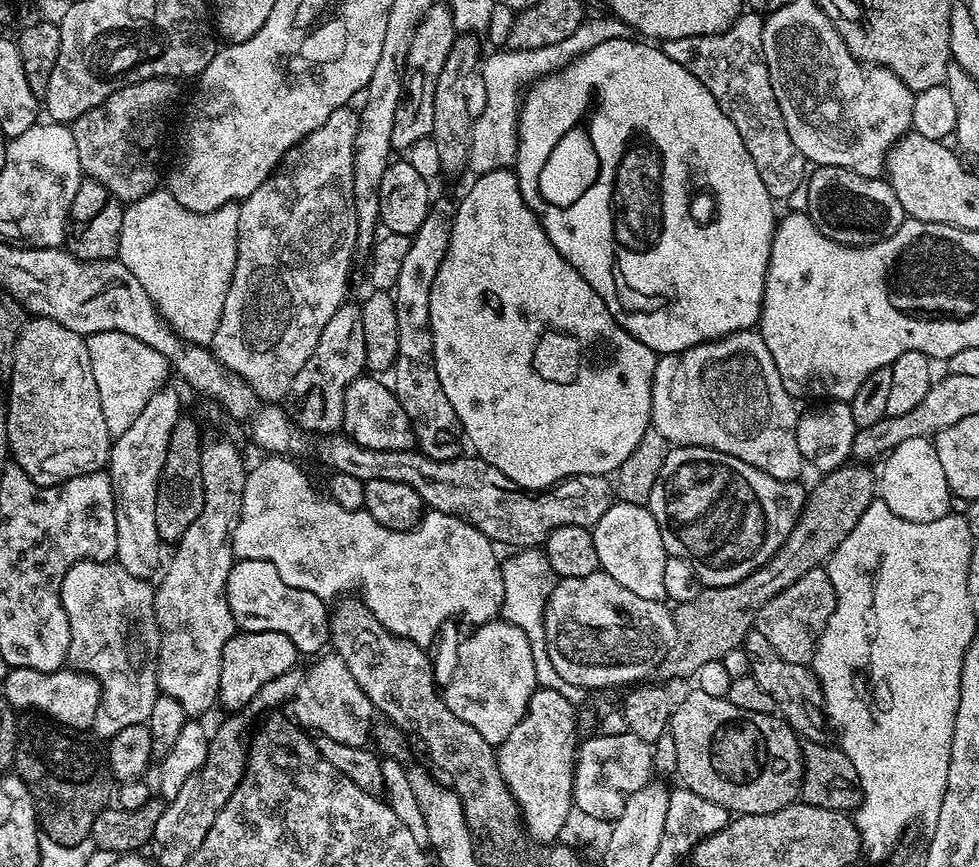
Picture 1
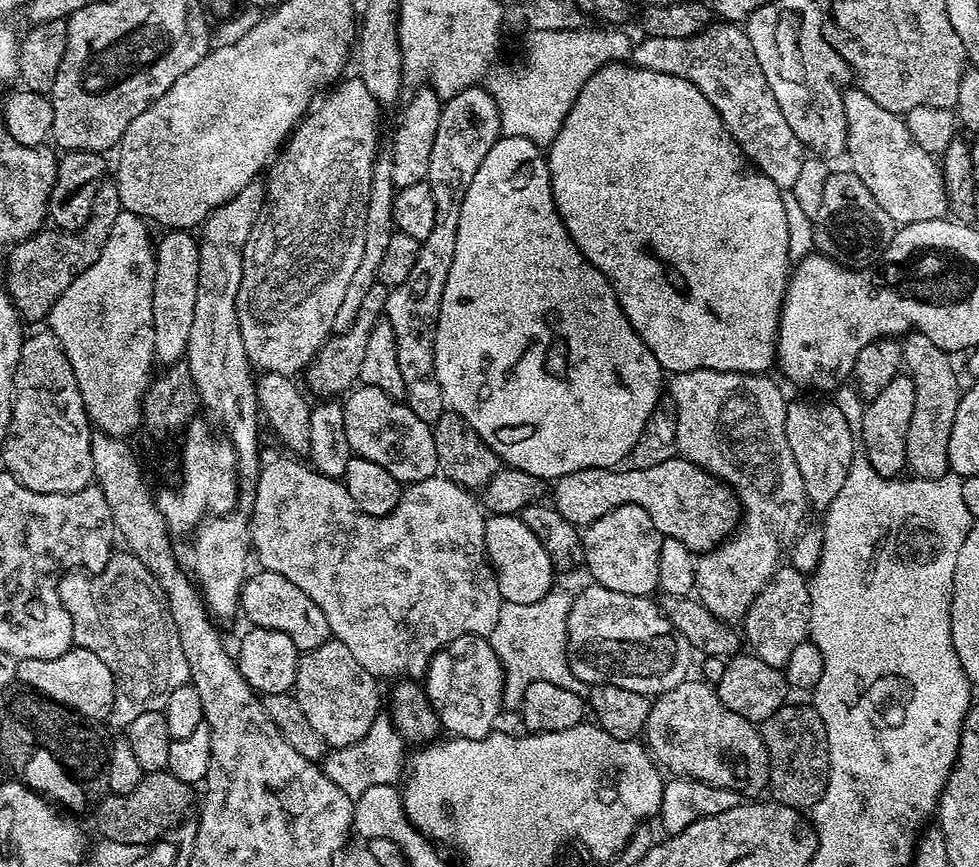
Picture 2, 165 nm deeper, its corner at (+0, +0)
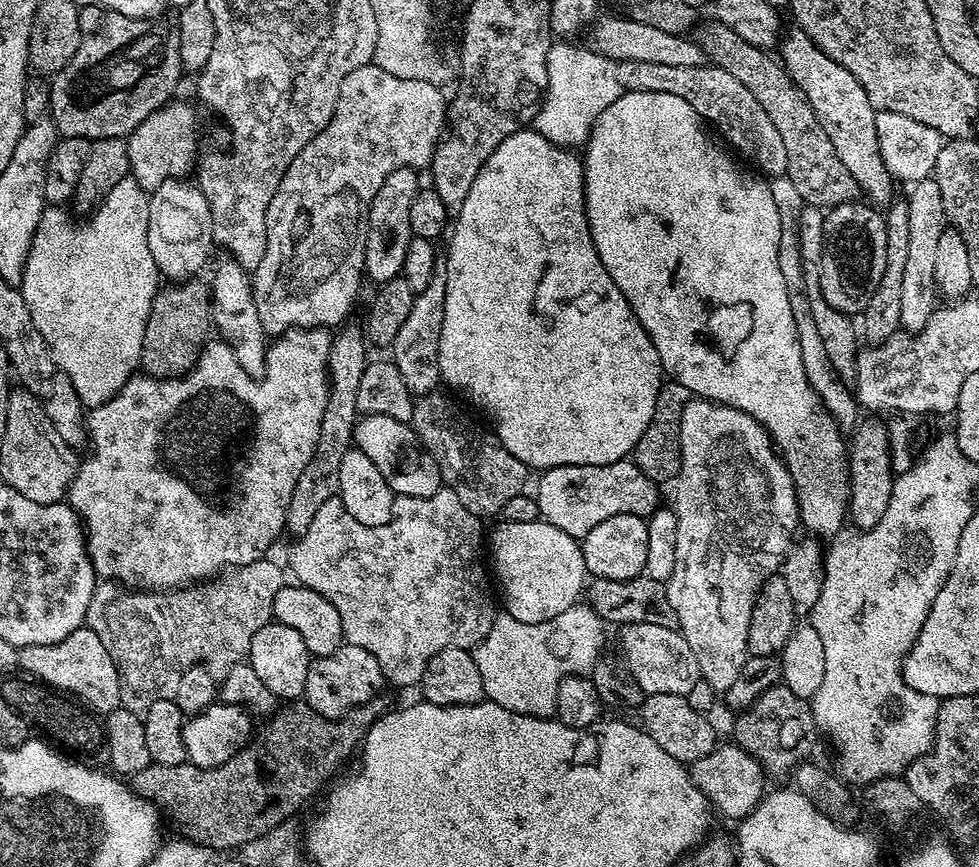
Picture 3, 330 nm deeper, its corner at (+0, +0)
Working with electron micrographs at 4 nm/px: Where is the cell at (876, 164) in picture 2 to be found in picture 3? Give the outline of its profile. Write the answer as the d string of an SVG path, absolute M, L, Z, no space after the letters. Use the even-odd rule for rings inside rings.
M798 26L793 27L793 32L785 40L783 37L778 56L789 78L804 92L818 122L830 136L838 158L854 176L861 193L876 206L893 203L894 178L886 170L878 148L877 111L868 101L866 90L862 90L858 78L854 78L850 70L838 66L838 62L834 62L834 58L822 51Z

